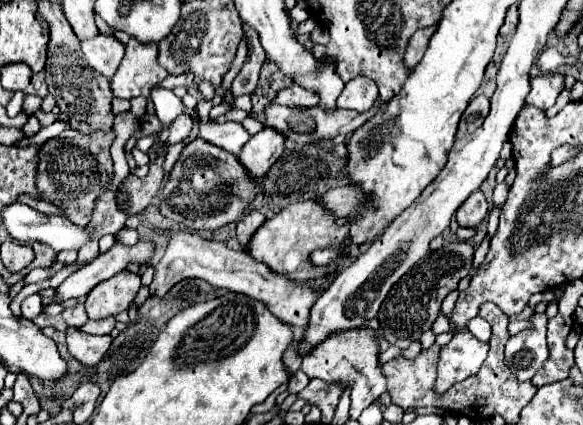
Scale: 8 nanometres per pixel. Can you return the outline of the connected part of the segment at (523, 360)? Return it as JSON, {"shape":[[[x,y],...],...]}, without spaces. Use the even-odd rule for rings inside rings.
{"shape":[[[533,314],[531,322],[531,328],[511,336],[505,344],[505,364],[513,374],[517,374],[517,380],[531,380],[549,358],[549,346],[545,336],[547,316]]]}

